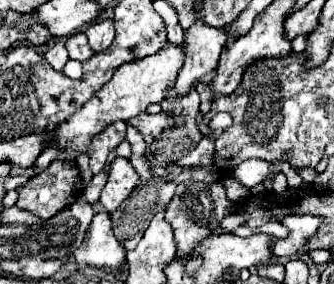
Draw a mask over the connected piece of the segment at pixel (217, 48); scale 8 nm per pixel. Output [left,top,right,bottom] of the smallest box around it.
[175,22,227,98]

